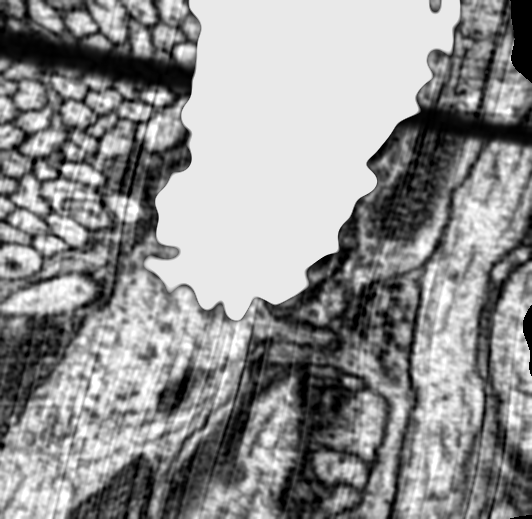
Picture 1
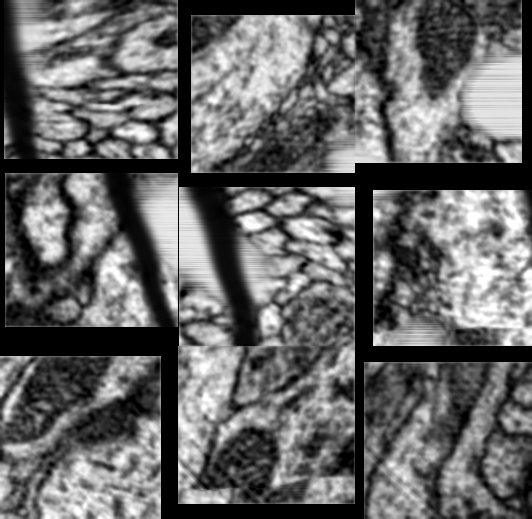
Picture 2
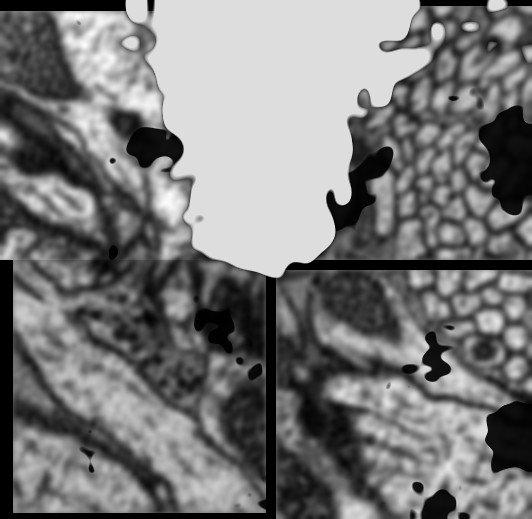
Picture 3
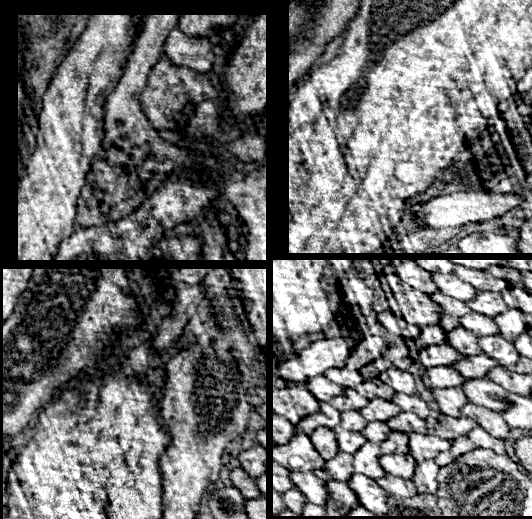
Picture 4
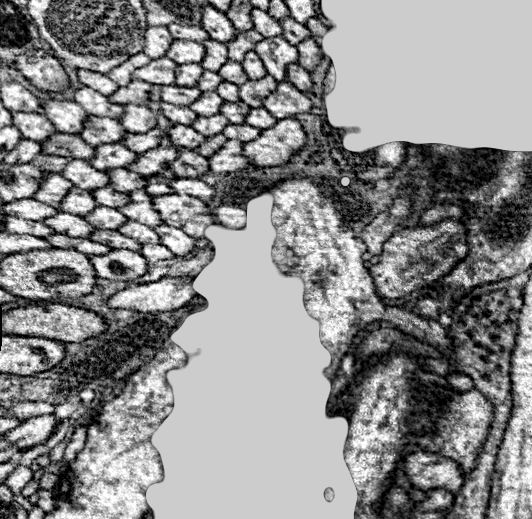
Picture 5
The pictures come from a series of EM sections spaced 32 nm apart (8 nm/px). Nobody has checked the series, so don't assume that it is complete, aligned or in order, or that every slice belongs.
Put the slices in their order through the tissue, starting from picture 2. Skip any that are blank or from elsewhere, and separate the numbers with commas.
2, 4, 3, 1, 5

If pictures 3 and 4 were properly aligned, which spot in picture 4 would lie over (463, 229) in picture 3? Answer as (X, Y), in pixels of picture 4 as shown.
(335, 454)

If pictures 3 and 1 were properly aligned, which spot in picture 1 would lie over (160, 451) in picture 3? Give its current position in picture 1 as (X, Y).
(467, 289)

